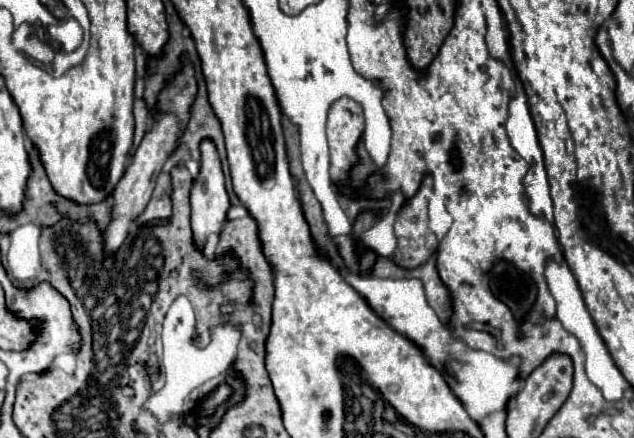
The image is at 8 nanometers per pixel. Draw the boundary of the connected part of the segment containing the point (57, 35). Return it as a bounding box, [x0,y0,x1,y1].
[43,20,81,52]

